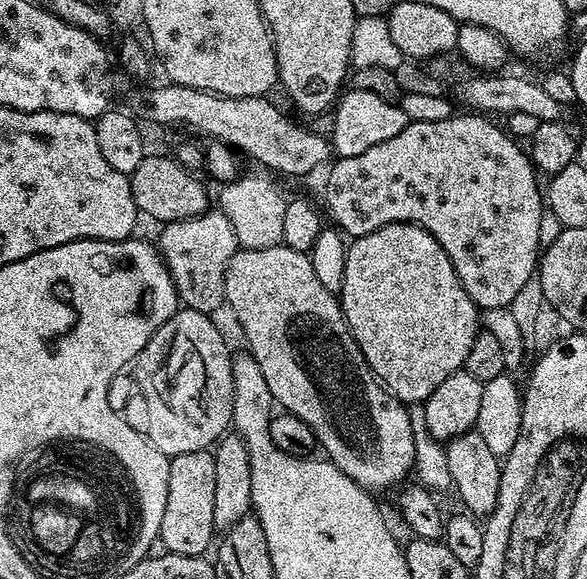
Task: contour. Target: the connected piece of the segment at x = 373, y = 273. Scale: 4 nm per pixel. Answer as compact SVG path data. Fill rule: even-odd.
M414 222L387 224L375 232L367 232L367 236L352 239L348 243L348 248L347 268L343 272L343 288L339 295L339 301L343 316L349 325L351 336L355 336L355 340L363 352L367 364L372 368L374 376L381 381L381 385L394 398L398 398L400 402L406 404L424 404L431 396L431 392L435 392L435 388L439 388L439 384L443 384L443 380L447 380L447 376L451 376L464 367L467 356L471 352L471 344L475 344L479 333L479 327L477 327L479 308L471 300L471 296L467 296L467 292L447 256L447 252L443 252L443 244L439 244L439 240L435 240L435 236L431 236L431 232L415 225Z

